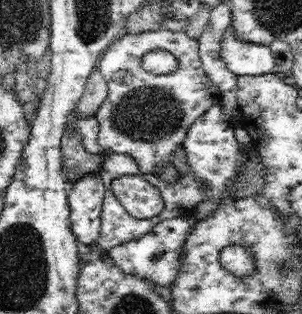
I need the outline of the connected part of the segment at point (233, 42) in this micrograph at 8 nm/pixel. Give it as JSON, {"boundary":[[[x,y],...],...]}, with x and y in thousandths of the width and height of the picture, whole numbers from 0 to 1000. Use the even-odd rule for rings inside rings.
{"boundary":[[[778,89],[752,92],[732,134],[732,185],[778,242],[904,232],[914,197],[894,146],[798,127]]]}

